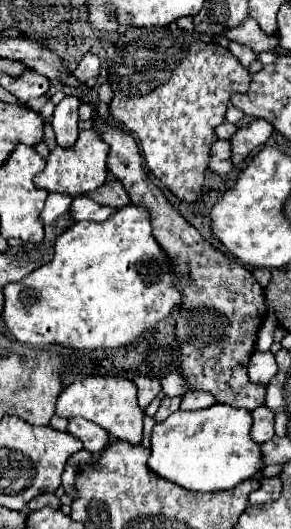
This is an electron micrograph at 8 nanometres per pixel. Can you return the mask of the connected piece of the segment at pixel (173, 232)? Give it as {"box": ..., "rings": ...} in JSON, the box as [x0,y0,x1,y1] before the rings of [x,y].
{"box":[92,113,266,411],"rings":[[[98,113],[92,117],[96,133],[108,143],[108,169],[124,183],[134,205],[144,205],[152,215],[152,233],[160,247],[172,257],[176,273],[182,275],[180,287],[184,303],[180,305],[180,317],[176,321],[176,337],[182,351],[182,375],[190,389],[208,391],[218,403],[232,407],[244,407],[254,411],[264,403],[266,389],[250,383],[246,375],[248,359],[254,351],[258,327],[266,317],[264,289],[252,277],[248,269],[238,265],[232,257],[210,245],[196,227],[192,227],[164,197],[162,189],[148,177],[140,149],[134,137],[122,127],[110,125]]]}

